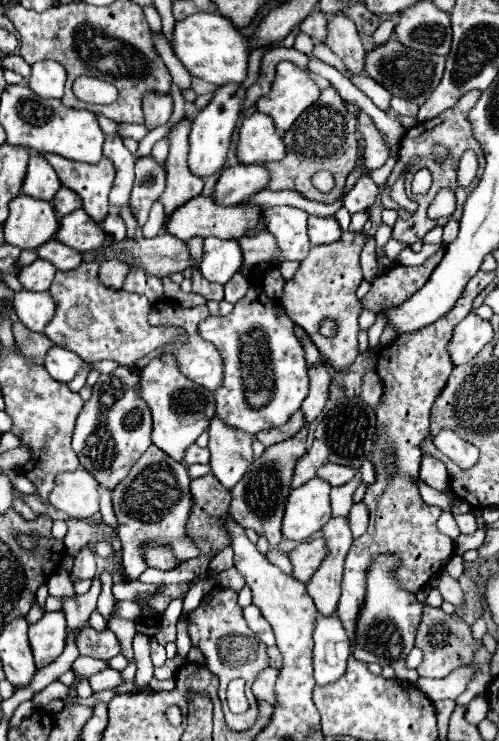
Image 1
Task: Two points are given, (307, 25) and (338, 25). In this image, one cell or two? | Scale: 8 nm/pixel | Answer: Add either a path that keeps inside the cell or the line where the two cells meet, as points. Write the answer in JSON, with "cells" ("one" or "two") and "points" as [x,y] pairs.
{"cells":"two","points":[[324,42],[327,37],[327,26],[329,16]]}

